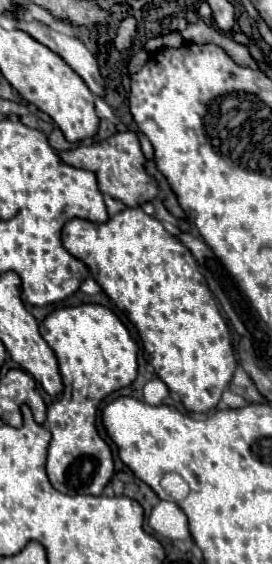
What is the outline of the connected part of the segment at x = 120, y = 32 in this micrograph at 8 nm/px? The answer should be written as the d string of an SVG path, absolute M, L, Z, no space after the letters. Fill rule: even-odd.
M126 16L118 28L116 28L116 36L114 36L114 46L124 52L130 48L132 44L132 38L134 38L134 32L136 32L136 18L134 16Z

